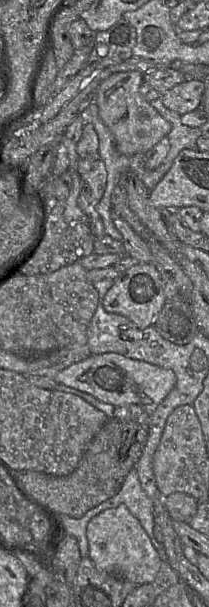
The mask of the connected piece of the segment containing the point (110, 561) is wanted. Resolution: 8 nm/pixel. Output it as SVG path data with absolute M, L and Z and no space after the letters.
M124 505L108 509L93 517L87 525L89 558L95 568L136 585L154 581L162 560L140 522Z

